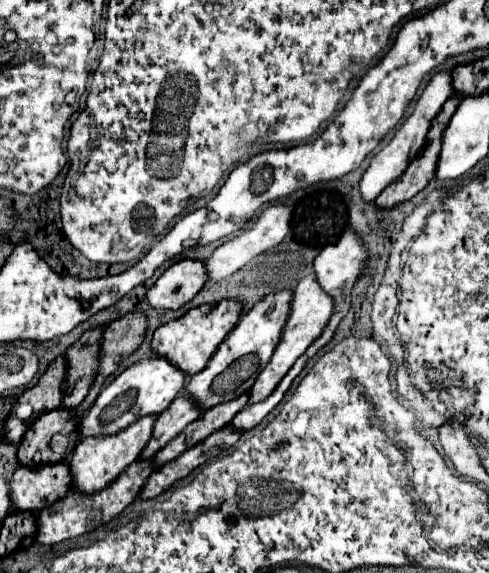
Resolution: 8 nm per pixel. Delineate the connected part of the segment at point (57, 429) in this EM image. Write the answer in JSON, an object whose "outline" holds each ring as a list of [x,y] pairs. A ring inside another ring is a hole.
{"outline":[[[54,409],[38,417],[38,421],[30,425],[30,429],[24,433],[18,445],[20,465],[36,469],[42,465],[52,465],[62,461],[62,457],[50,449],[50,441],[56,433],[60,433],[60,435],[70,435],[70,439],[76,443],[78,441],[76,425],[78,421],[72,419],[72,411],[68,409]]]}

